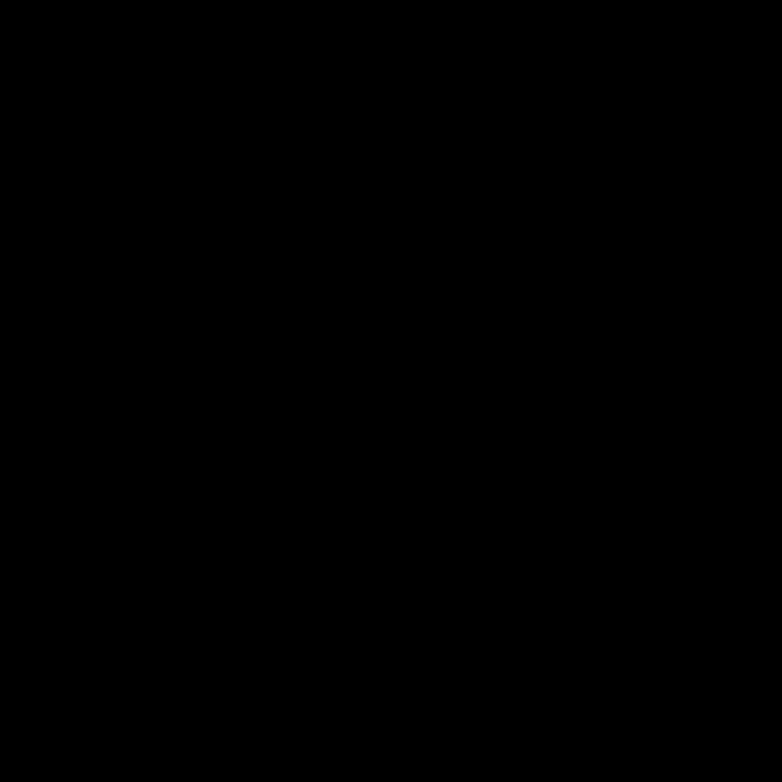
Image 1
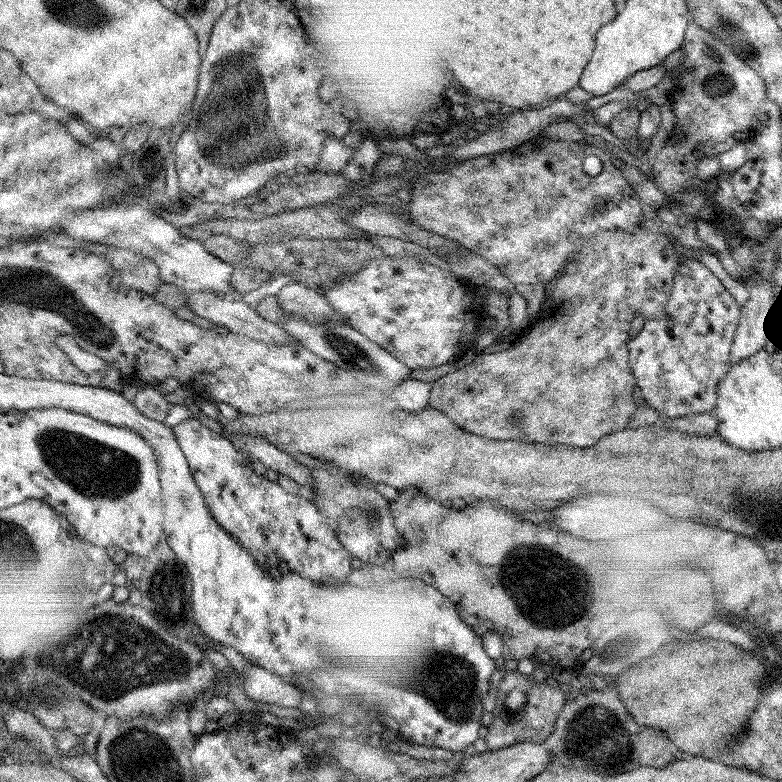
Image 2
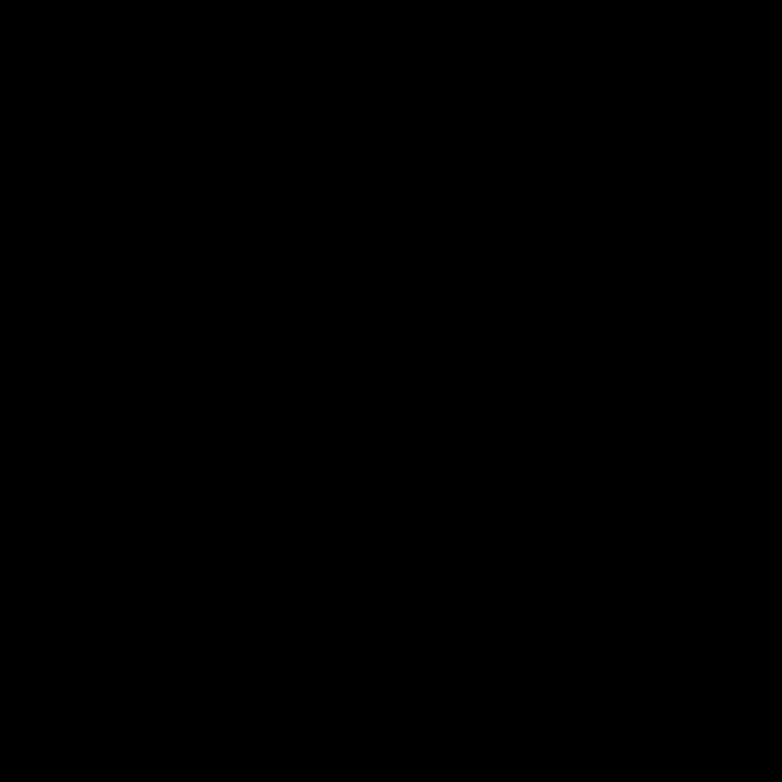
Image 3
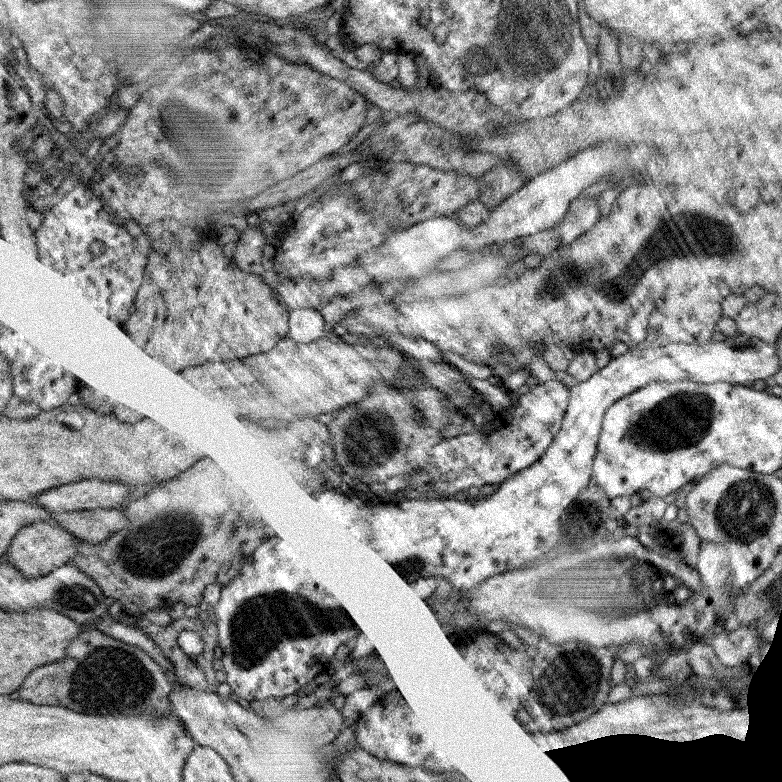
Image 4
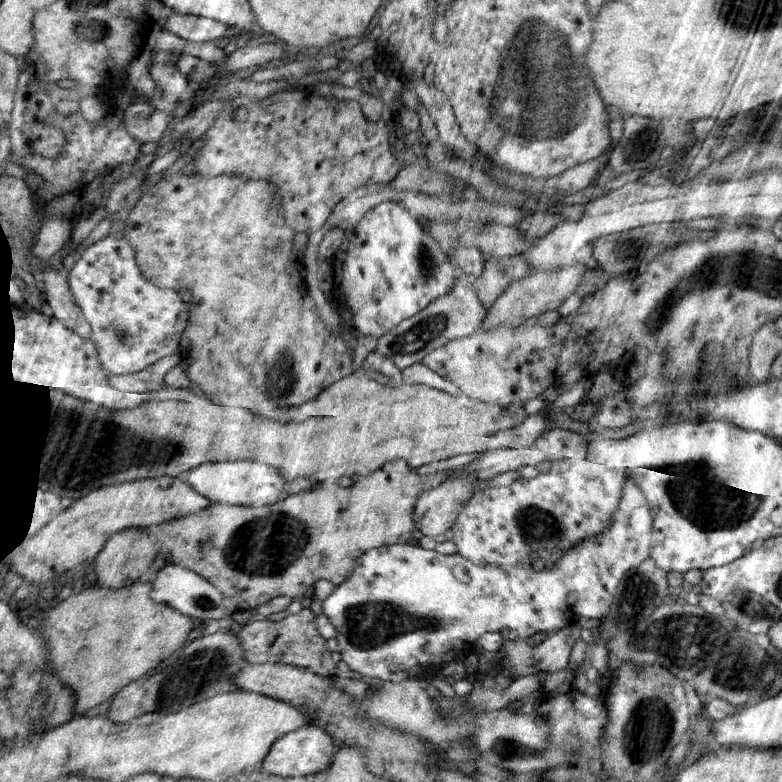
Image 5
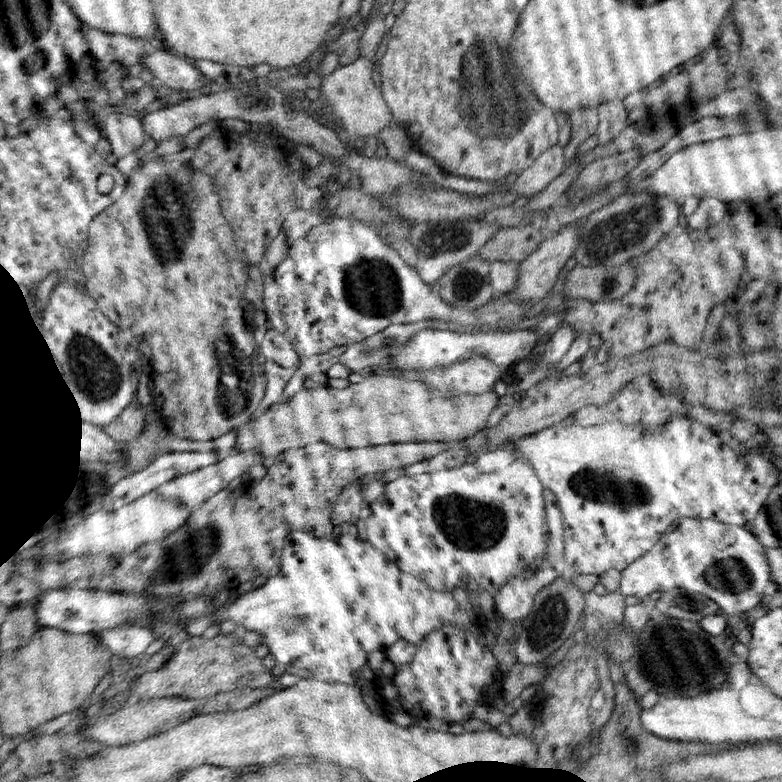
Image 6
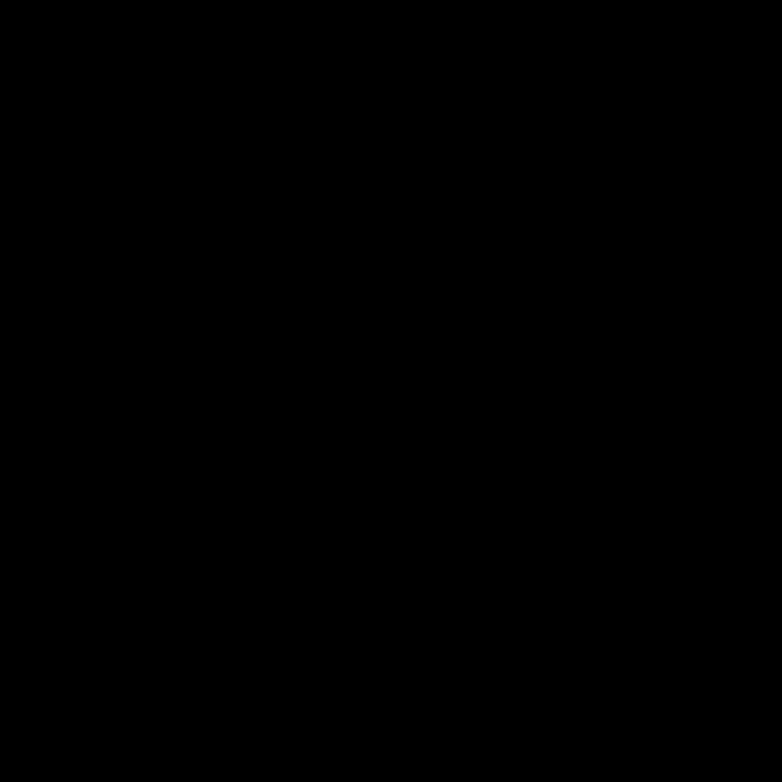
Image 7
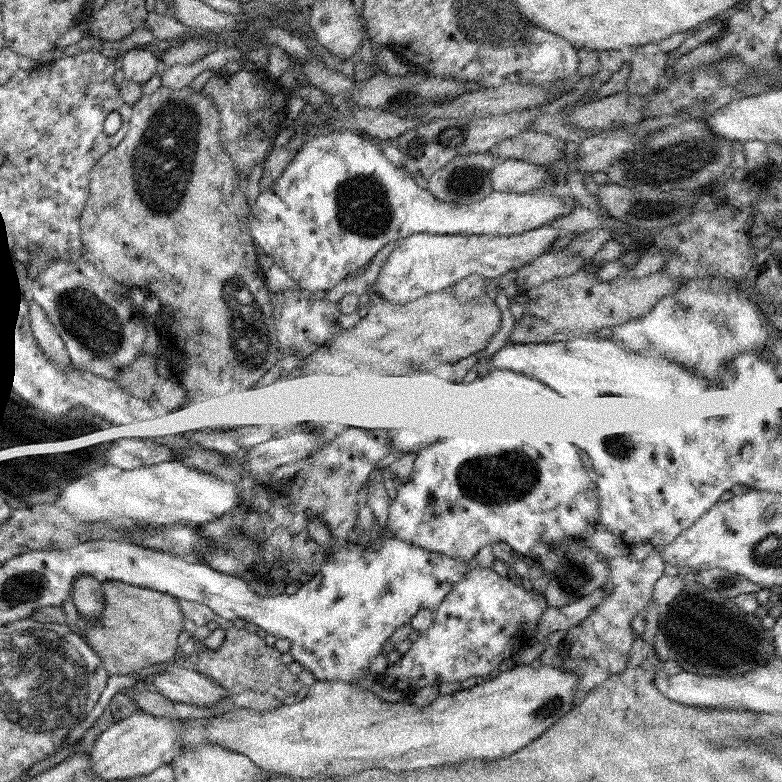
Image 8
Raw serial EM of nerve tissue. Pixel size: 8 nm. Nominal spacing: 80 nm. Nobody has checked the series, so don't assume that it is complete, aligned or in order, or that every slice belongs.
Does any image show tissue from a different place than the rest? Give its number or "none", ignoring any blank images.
none

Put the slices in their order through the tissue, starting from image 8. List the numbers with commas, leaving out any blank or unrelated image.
8, 6, 5, 2, 4

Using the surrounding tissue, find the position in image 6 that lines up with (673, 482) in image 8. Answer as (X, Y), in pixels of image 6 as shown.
(623, 508)

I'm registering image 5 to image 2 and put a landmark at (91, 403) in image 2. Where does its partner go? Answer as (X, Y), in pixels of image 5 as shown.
(676, 416)

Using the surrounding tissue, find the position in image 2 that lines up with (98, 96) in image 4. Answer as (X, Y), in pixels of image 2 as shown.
(665, 178)

